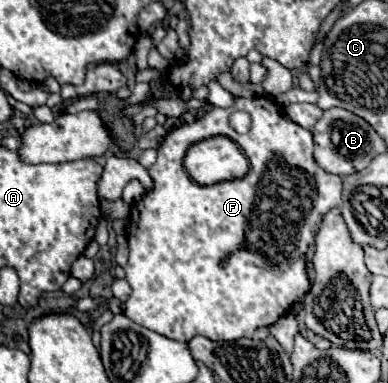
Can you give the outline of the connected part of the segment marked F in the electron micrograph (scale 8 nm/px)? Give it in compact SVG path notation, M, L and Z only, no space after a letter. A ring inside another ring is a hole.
M255 96L255 98L235 98L233 106L229 108L211 108L207 110L201 118L197 118L193 124L181 124L177 126L173 132L169 132L165 136L165 140L161 142L159 150L157 150L157 160L155 164L147 170L149 176L153 178L153 188L147 190L143 194L143 198L139 200L139 204L135 204L131 208L131 216L129 216L129 222L133 222L131 230L127 232L127 242L129 242L129 262L125 266L125 272L127 272L127 282L131 284L131 294L125 302L125 316L129 320L133 320L135 324L141 324L161 336L167 336L171 340L189 340L191 336L205 336L205 338L211 338L211 340L219 340L219 342L231 342L231 340L239 340L239 338L251 338L253 332L261 326L271 326L275 324L287 310L293 302L301 300L303 294L309 290L309 280L307 280L307 274L305 274L305 262L301 264L301 260L305 258L305 252L309 250L309 246L313 244L315 240L315 234L321 226L321 220L323 216L335 208L335 206L341 206L341 176L333 176L329 172L325 172L315 160L313 160L313 134L307 130L307 128L301 128L299 124L293 124L293 120L289 120L279 104L271 98L271 96ZM235 110L245 110L251 114L251 130L247 134L237 134L231 126L229 126L229 114L235 112ZM209 136L227 136L231 138L233 142L237 142L237 146L241 148L241 152L247 156L249 160L249 172L243 176L243 178L237 178L237 180L227 180L227 182L219 182L219 184L213 184L213 186L201 186L191 180L185 166L183 166L183 158L185 158L185 152L187 152L187 144L195 144L201 140L209 138Z

